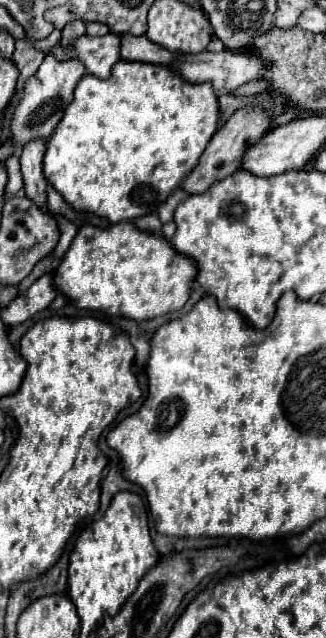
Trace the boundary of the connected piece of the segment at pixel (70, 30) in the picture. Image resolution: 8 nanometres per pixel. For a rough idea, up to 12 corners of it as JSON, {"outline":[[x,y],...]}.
{"outline":[[70,21],[62,33],[62,45],[86,35],[82,21]]}

